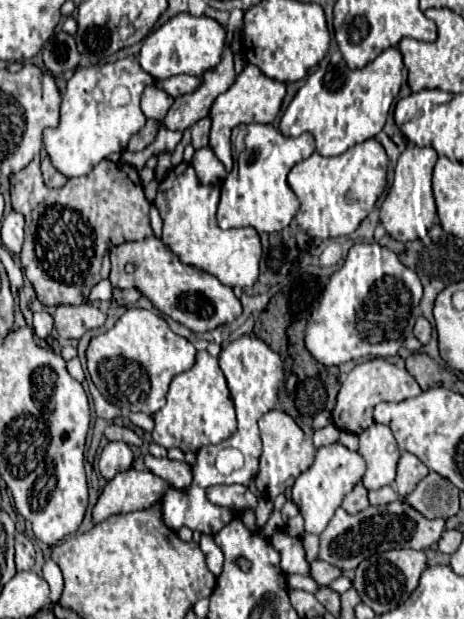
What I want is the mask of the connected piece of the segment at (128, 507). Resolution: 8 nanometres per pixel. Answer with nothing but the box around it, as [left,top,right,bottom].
[92,470,170,522]

